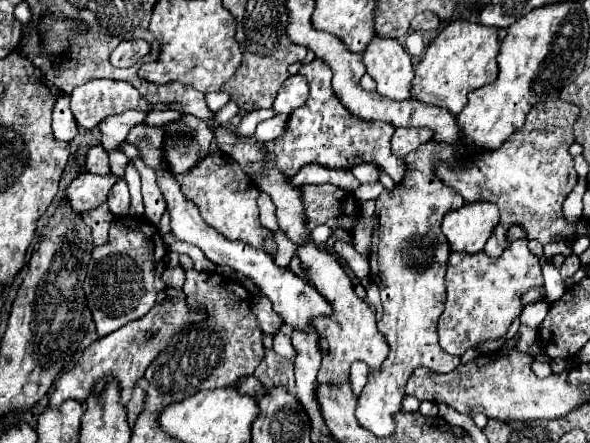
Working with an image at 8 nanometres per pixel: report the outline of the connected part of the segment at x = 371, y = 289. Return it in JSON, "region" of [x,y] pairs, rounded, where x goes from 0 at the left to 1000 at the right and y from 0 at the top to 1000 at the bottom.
{"region":[[[627,623],[612,630],[610,641],[620,652],[620,673],[624,673],[624,677],[631,677],[629,682],[632,684],[636,695],[639,695],[637,722],[644,722],[647,713],[647,691],[644,682],[644,661],[637,641],[632,637],[632,632],[629,632]]]}

